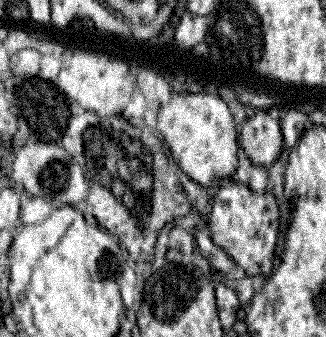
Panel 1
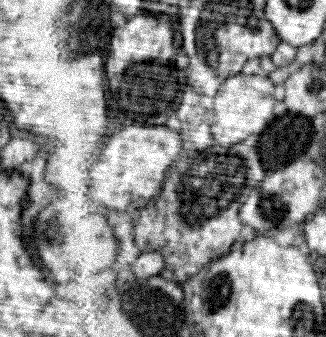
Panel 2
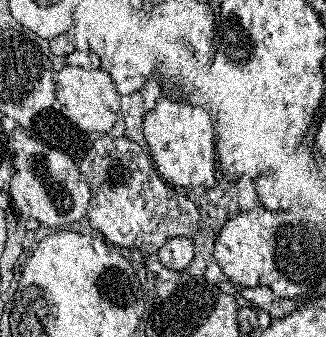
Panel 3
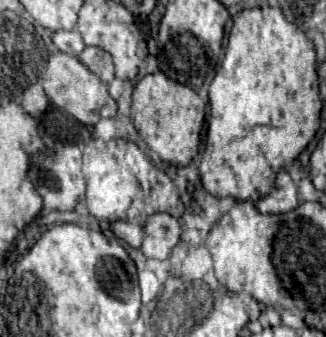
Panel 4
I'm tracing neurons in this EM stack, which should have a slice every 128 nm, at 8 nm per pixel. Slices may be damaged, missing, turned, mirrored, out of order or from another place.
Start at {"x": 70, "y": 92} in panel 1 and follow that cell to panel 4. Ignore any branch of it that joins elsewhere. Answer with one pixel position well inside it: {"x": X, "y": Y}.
{"x": 71, "y": 86}

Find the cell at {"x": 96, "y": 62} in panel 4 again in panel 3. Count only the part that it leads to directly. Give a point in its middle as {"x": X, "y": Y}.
{"x": 86, "y": 60}

